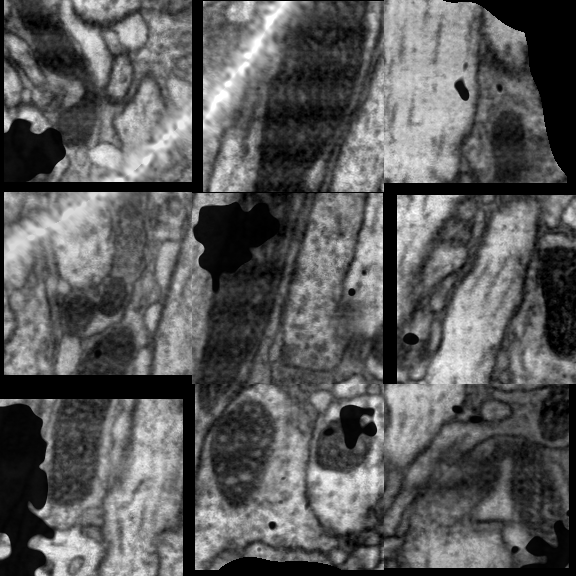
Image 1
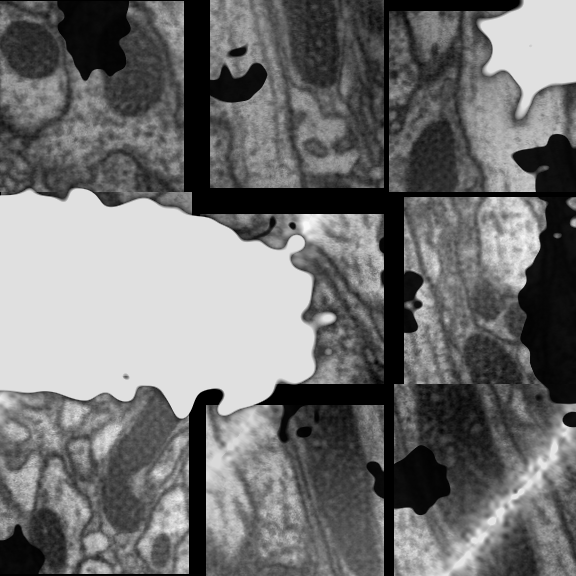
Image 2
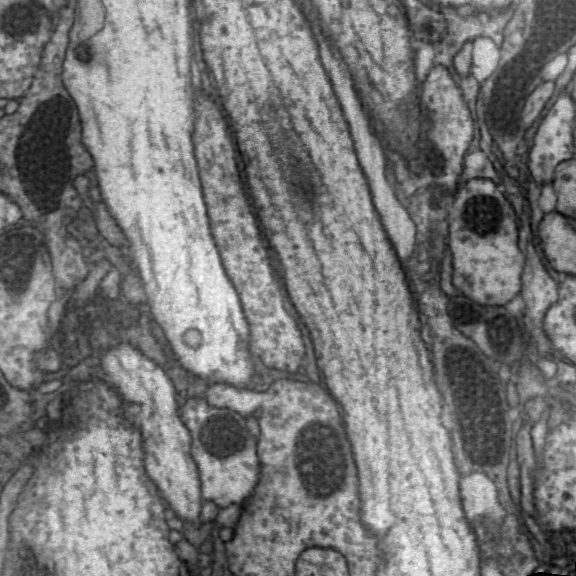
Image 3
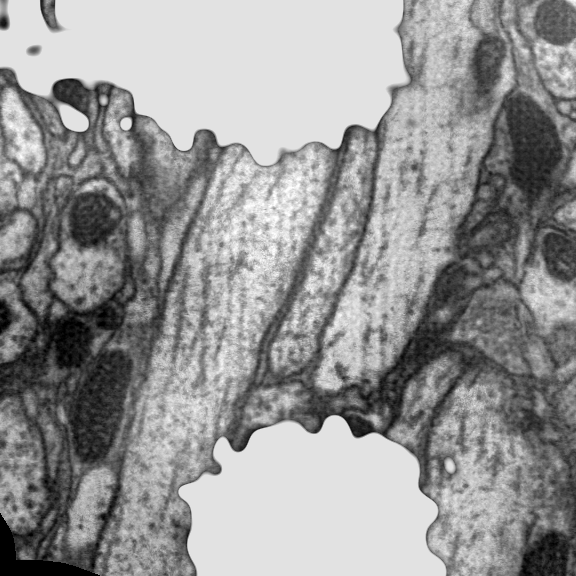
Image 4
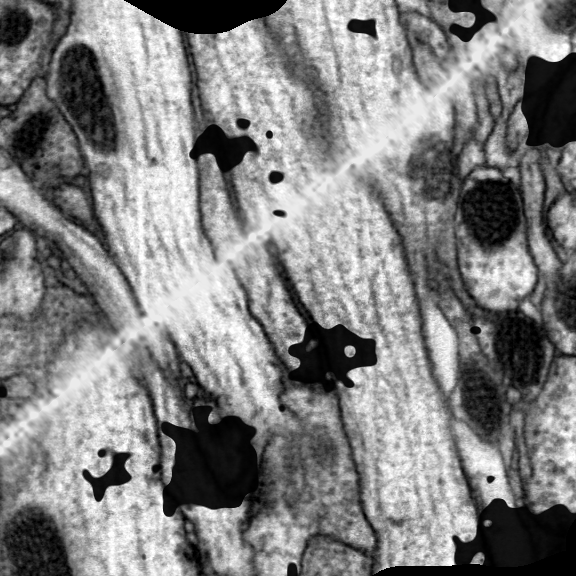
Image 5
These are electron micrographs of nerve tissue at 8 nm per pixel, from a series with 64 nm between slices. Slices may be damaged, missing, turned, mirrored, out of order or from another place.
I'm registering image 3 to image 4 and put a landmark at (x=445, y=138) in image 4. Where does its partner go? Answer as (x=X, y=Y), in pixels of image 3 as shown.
(x=130, y=138)

